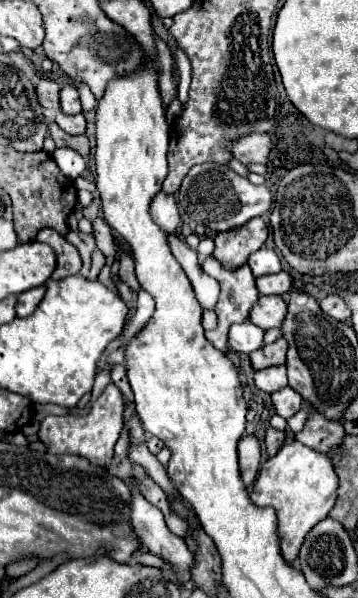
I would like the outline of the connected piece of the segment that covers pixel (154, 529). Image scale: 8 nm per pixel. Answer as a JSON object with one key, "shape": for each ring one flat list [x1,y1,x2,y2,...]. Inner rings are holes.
{"shape":[[138,492,130,498,130,526,148,552,172,564,178,574,178,582,190,580,192,552,184,538,172,534,164,522,164,514]]}

